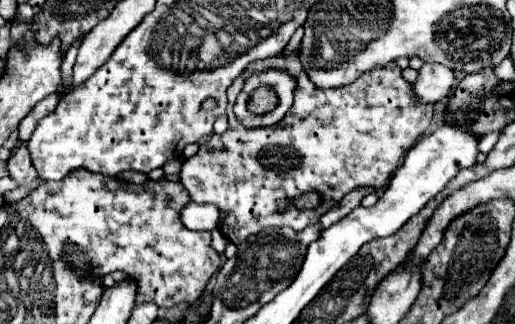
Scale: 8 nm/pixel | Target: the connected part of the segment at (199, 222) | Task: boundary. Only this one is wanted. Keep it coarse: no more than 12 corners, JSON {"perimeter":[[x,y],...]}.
{"perimeter":[[187,203],[183,225],[191,231],[213,231],[219,221],[215,205]]}

